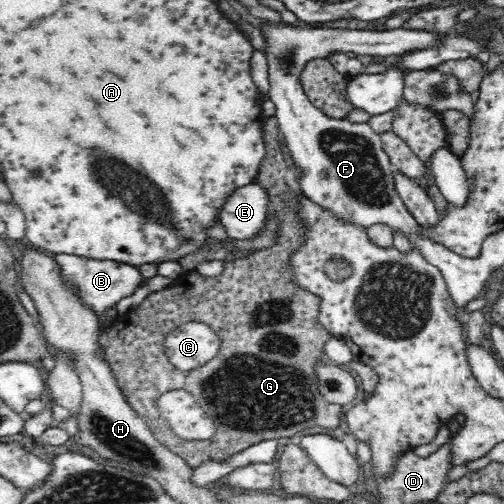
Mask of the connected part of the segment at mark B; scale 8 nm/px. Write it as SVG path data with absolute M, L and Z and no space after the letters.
M71 254L53 255L62 270L61 276L69 284L75 284L82 301L94 311L99 318L104 316L104 310L118 305L126 296L133 294L143 282L142 273L136 266L115 261L96 261L90 258L71 256Z

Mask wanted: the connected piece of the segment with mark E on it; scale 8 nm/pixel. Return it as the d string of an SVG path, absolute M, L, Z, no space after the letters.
M256 183L232 190L224 206L216 212L216 222L226 231L229 240L244 240L258 234L268 222L266 189Z

